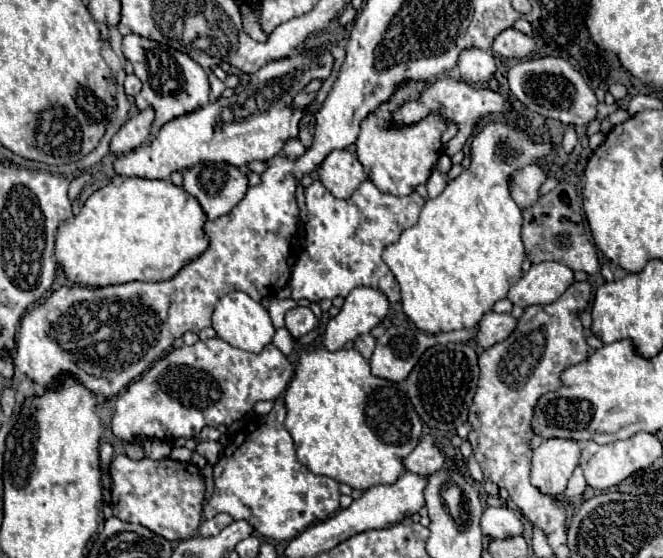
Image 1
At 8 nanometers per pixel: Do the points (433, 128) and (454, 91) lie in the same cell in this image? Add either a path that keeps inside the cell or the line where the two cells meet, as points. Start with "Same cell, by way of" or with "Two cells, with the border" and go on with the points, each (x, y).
Two cells, with the border (395, 121), (397, 124), (415, 124), (415, 122), (419, 122), (419, 120), (427, 117), (431, 112), (439, 111), (451, 122)

